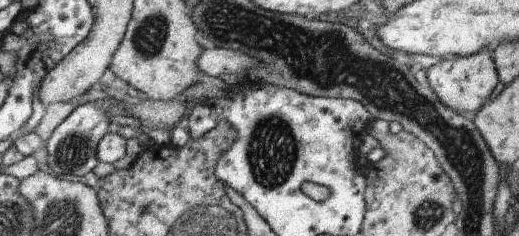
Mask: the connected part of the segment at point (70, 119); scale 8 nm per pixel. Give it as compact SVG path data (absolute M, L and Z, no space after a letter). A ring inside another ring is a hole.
M101 100L87 102L71 111L71 114L60 122L46 140L47 168L57 178L68 180L71 176L83 176L91 173L91 169L98 163L95 147L105 133L112 131L111 123L106 116L108 111L102 106Z

